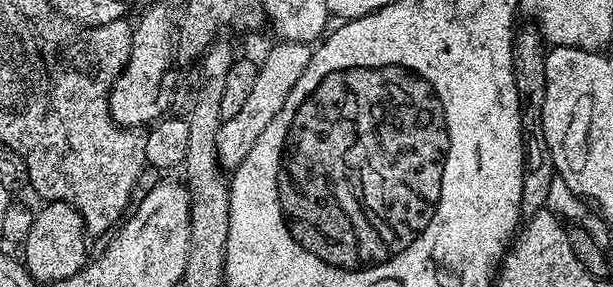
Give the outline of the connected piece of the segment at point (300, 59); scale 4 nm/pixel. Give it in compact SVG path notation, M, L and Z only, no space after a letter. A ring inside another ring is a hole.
M286 41L276 42L276 47L264 57L263 63L258 64L259 72L257 81L253 81L253 90L250 91L249 97L245 97L245 105L234 117L222 120L219 124L217 133L217 153L219 154L220 164L224 168L234 169L245 161L249 149L261 137L265 125L281 113L281 105L285 105L285 97L297 85L297 77L305 73L305 65L309 65L311 60L312 48L306 43L289 43Z

